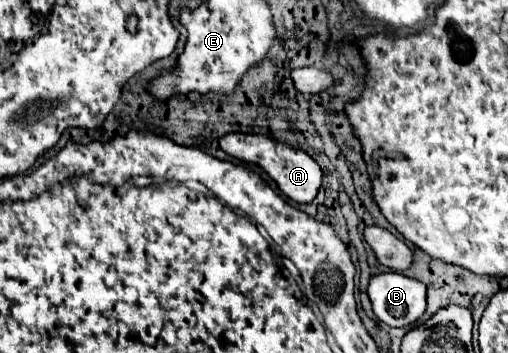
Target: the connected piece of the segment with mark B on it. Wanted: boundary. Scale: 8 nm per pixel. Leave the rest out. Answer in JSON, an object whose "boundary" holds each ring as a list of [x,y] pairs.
{"boundary":[[[398,272],[372,276],[368,296],[372,300],[374,314],[394,328],[414,324],[426,312],[424,284]]]}

